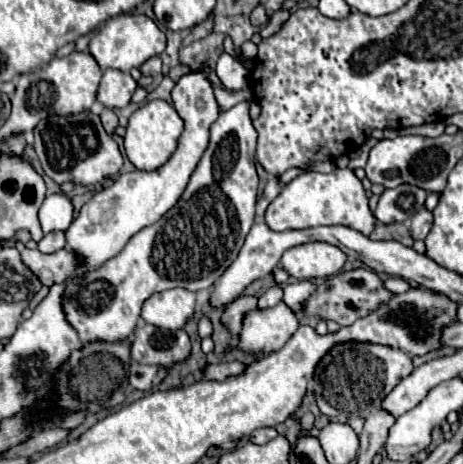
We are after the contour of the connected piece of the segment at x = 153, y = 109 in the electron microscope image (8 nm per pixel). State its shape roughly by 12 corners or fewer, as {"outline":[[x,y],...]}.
{"outline":[[168,101],[128,119],[126,157],[140,171],[170,159],[184,123]]}

